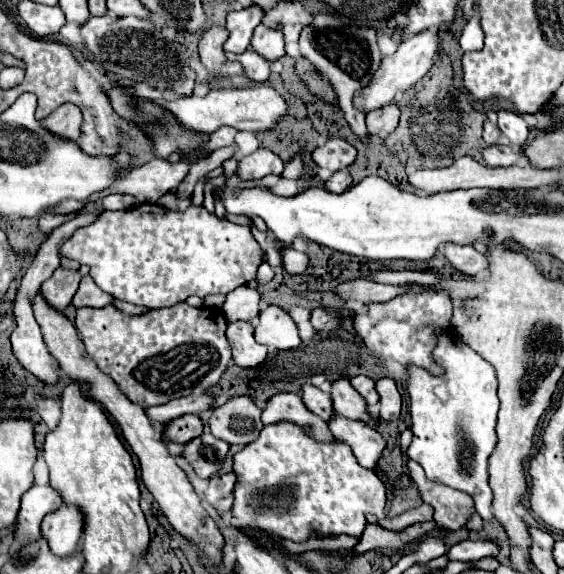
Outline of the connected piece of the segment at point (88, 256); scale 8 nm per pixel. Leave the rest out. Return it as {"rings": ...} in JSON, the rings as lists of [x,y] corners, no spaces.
{"rings":[[[142,203],[142,205],[136,205],[136,207],[130,207],[130,209],[122,209],[122,211],[104,211],[92,225],[88,227],[82,227],[78,229],[60,249],[62,257],[70,257],[70,259],[76,259],[84,265],[90,267],[90,277],[94,279],[94,283],[106,291],[108,295],[112,295],[114,299],[120,299],[120,301],[128,301],[128,303],[134,303],[134,305],[144,305],[148,309],[160,309],[160,307],[172,307],[176,303],[182,303],[186,301],[190,295],[198,295],[198,297],[208,297],[208,295],[214,295],[214,293],[230,293],[232,289],[240,287],[240,285],[246,285],[246,283],[252,283],[256,281],[256,271],[260,267],[260,263],[264,261],[264,251],[262,247],[256,243],[256,239],[252,237],[250,233],[250,227],[244,227],[244,225],[236,225],[236,223],[230,223],[226,219],[218,219],[214,213],[206,211],[204,207],[194,207],[190,205],[186,211],[170,211],[170,209],[164,209],[160,205],[152,205],[152,203]]]}

